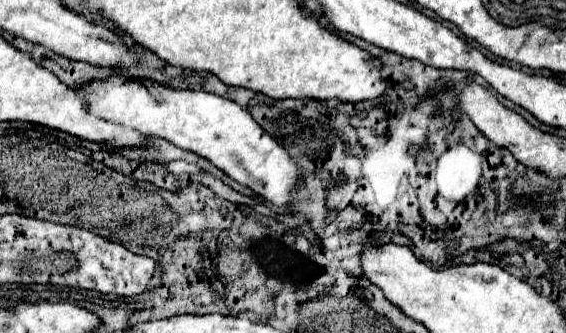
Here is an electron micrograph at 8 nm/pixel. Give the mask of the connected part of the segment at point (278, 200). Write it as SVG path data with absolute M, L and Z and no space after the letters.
M124 75L86 81L72 89L80 95L84 107L88 107L92 115L132 127L146 137L166 139L184 151L192 151L274 205L286 205L292 201L290 191L298 181L300 169L288 157L284 147L238 103L206 91L172 89L156 81L150 81L148 87L144 81L128 79Z

